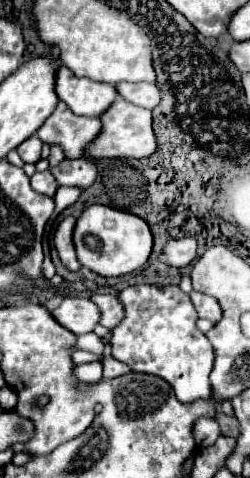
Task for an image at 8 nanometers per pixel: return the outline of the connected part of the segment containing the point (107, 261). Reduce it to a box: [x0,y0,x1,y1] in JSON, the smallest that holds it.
[73,205,153,277]

